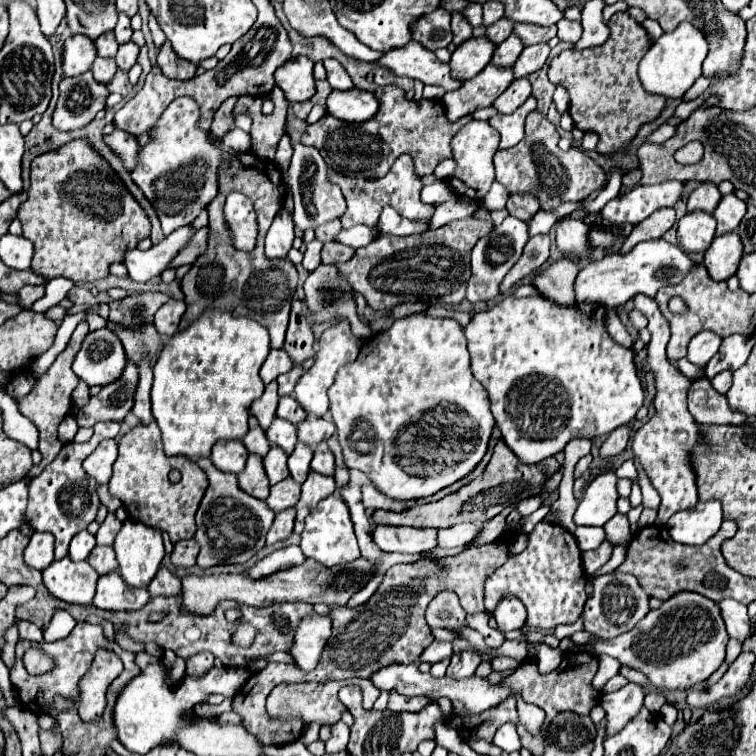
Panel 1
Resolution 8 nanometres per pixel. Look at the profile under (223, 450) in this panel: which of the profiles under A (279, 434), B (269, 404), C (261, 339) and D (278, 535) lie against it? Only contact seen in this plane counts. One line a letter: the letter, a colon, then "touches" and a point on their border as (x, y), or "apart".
A: apart
B: apart
C: touches (223, 439)
D: apart

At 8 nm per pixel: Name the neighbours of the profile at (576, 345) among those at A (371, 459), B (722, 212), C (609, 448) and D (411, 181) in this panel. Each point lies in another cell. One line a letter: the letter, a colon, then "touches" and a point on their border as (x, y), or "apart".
A: touches (476, 378)
B: apart
C: touches (615, 428)
D: apart

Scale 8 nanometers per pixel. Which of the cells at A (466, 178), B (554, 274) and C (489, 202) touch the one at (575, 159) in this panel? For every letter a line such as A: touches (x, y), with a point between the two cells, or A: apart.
A: touches (493, 164)
B: apart
C: touches (503, 185)

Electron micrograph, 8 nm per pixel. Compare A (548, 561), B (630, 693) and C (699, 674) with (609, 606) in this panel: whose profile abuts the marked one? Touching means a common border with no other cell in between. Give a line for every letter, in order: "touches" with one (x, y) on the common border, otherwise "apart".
A: touches (583, 606)
B: apart
C: touches (624, 632)

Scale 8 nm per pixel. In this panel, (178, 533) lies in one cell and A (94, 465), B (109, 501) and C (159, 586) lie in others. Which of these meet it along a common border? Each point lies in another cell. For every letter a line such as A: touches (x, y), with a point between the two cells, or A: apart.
A: touches (114, 463)
B: touches (114, 495)
C: apart

